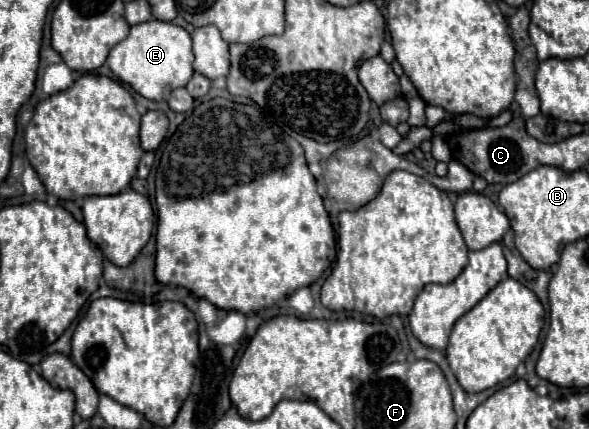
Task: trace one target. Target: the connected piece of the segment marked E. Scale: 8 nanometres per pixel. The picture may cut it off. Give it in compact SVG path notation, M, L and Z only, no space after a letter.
M150 19L130 27L128 37L110 49L106 59L108 67L124 83L128 83L136 93L152 101L164 99L166 93L174 87L184 87L194 73L192 61L194 55L190 33L180 25L158 19Z

